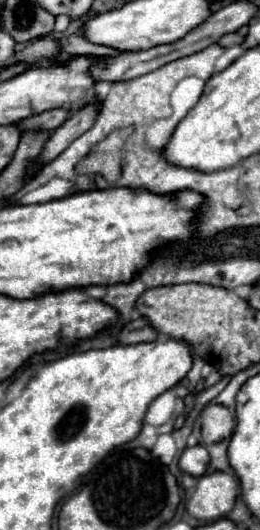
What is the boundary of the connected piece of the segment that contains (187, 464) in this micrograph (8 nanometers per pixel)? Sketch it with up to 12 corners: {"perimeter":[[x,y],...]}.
{"perimeter":[[201,444],[185,448],[179,468],[195,478],[209,466],[209,452]]}

